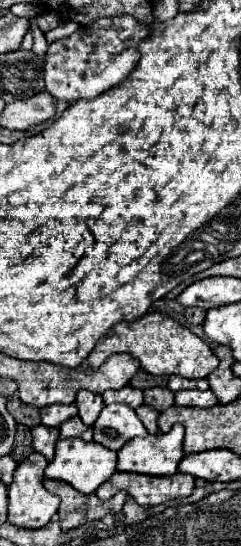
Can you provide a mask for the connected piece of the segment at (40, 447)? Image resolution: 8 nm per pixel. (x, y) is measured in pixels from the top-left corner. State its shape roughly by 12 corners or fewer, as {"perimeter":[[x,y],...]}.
{"perimeter":[[36,425],[30,429],[34,449],[48,461],[54,457],[54,445],[60,429]]}

